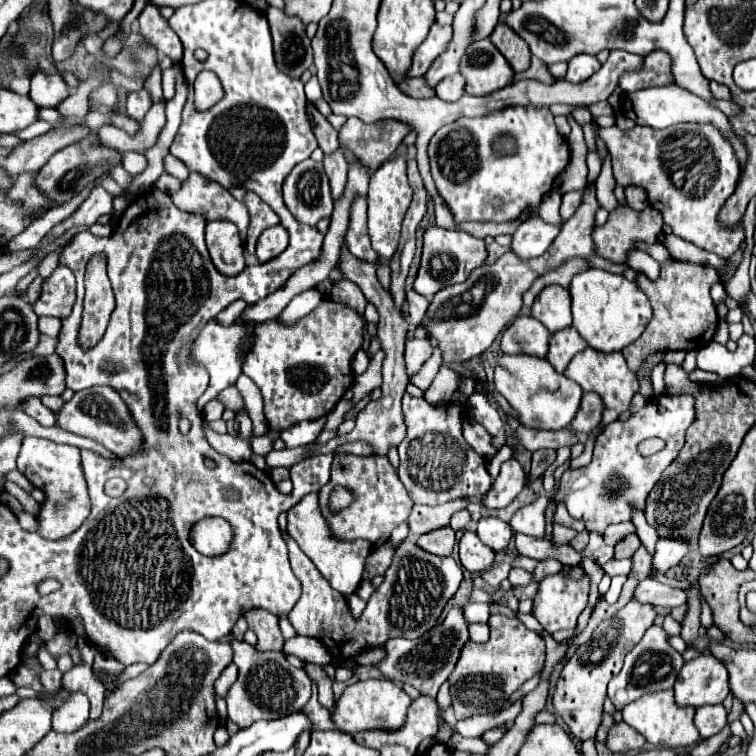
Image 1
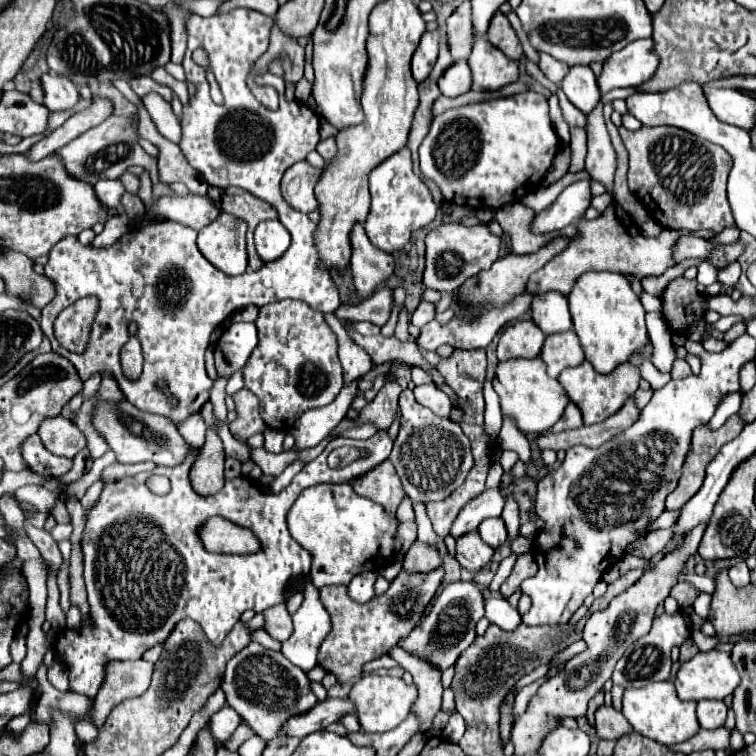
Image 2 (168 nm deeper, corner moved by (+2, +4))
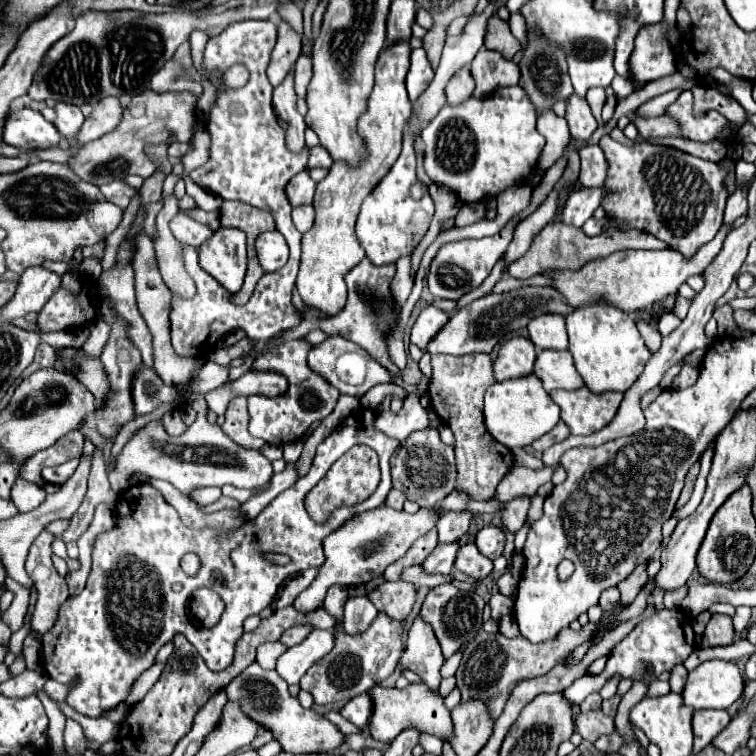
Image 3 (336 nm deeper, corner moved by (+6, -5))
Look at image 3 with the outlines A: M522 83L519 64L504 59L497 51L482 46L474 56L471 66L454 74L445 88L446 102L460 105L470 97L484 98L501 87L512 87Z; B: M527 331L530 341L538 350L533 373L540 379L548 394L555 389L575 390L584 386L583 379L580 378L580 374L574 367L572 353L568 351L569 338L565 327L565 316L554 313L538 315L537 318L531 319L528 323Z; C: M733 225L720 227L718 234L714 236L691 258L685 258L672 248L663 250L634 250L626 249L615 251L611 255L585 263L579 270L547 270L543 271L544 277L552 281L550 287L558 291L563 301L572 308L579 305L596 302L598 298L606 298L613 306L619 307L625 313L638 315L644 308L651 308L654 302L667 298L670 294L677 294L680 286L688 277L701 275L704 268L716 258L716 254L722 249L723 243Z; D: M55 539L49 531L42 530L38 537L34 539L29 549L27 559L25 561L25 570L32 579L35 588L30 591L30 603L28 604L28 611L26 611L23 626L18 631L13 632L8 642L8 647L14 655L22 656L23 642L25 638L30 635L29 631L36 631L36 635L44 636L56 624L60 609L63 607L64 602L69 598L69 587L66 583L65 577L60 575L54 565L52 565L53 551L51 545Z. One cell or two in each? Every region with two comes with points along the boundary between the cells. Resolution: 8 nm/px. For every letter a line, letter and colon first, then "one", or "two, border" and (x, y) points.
A: two, border (470, 67), (469, 70), (474, 82), (473, 95)
B: two, border (567, 350), (548, 348), (538, 351)
C: one
D: two, border (34, 588), (37, 590), (37, 600), (30, 619), (31, 629)

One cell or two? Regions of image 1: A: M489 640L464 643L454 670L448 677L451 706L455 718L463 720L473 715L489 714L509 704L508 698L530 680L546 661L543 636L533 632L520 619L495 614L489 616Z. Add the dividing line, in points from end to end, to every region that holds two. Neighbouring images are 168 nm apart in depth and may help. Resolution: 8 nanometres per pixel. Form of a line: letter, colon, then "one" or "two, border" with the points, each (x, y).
A: one

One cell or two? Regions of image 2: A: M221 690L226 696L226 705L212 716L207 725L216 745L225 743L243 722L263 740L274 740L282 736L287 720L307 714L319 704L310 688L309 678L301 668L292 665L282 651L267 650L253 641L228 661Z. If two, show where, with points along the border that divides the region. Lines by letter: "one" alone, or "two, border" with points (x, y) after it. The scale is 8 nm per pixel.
A: two, border (226, 703), (235, 712), (244, 721)

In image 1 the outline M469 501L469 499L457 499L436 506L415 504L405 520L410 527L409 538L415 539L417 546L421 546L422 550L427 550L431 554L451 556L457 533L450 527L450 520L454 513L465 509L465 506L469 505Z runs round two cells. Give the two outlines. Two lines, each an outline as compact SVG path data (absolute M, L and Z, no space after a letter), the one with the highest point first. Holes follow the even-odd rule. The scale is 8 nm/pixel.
M457 499L436 506L415 504L405 520L410 527L409 538L417 539L431 530L448 526L452 515L465 509L469 501L469 499Z
M444 526L431 530L427 534L422 534L419 538L415 539L417 546L421 546L422 550L427 550L431 554L438 556L451 556L456 542L456 531L453 528Z

